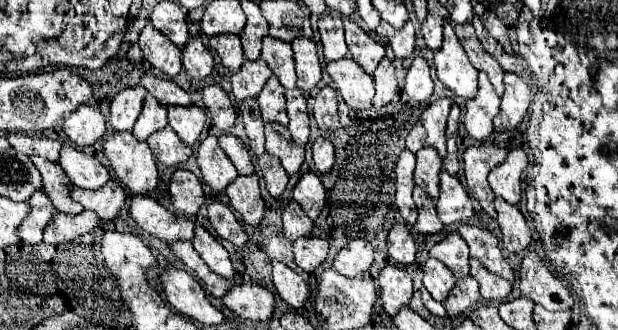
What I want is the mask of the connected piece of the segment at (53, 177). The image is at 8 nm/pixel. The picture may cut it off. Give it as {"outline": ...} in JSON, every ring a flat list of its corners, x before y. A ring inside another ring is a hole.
{"outline":[[31,156,31,162,41,172,43,180,43,192,51,200,51,204,65,214,81,214,83,208,75,200,71,200,69,192,73,190,73,184,69,184,69,178,65,176,63,168,57,162,49,162,41,156]]}

